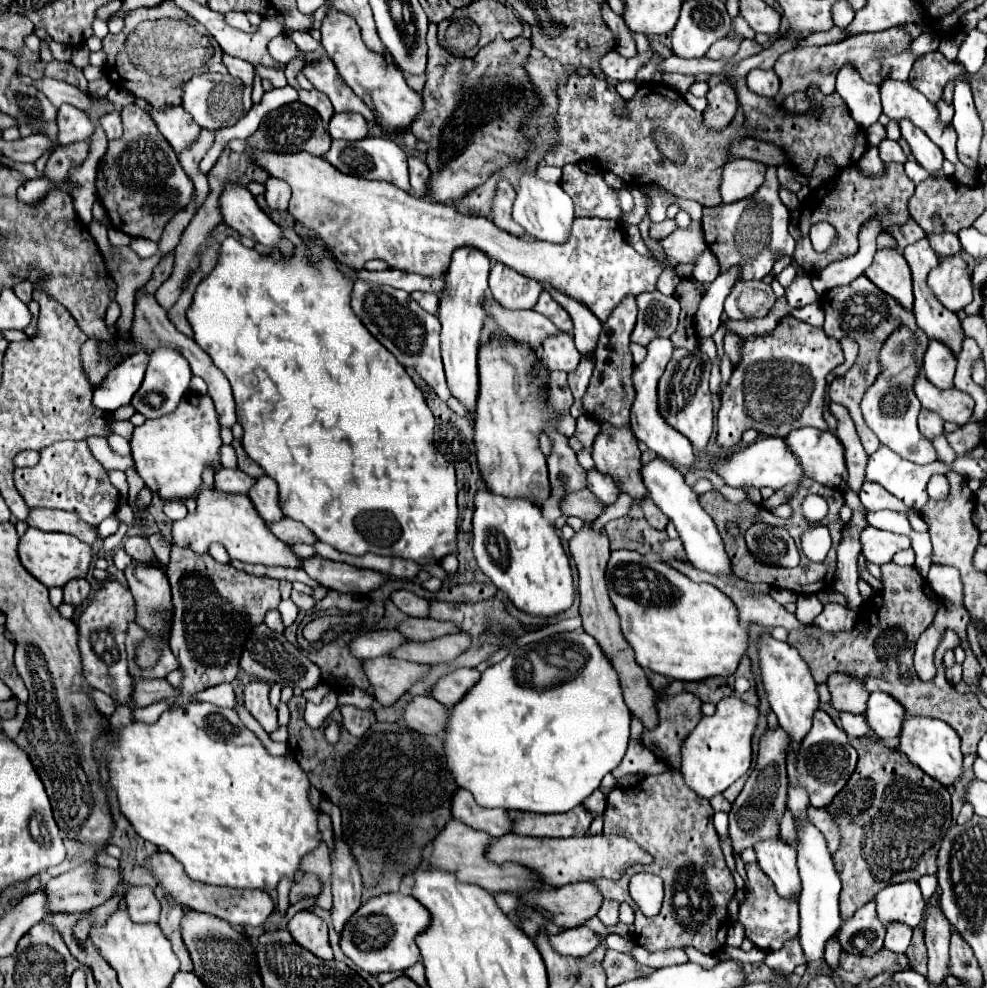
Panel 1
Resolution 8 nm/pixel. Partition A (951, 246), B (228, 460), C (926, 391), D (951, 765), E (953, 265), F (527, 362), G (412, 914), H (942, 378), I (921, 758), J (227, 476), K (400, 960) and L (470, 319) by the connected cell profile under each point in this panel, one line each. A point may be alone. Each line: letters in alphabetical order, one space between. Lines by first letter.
A
B
C
D I
E
F
G K
H
J
L

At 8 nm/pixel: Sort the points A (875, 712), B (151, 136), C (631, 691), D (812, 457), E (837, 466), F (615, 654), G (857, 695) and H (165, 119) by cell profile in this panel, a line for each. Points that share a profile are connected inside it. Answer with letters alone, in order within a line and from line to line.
A
B
C F
D E
G
H

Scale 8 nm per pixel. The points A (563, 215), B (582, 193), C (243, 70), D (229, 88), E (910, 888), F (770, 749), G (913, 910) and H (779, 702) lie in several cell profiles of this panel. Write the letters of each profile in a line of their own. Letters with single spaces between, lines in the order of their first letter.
A
B
C
D
E G
F
H

